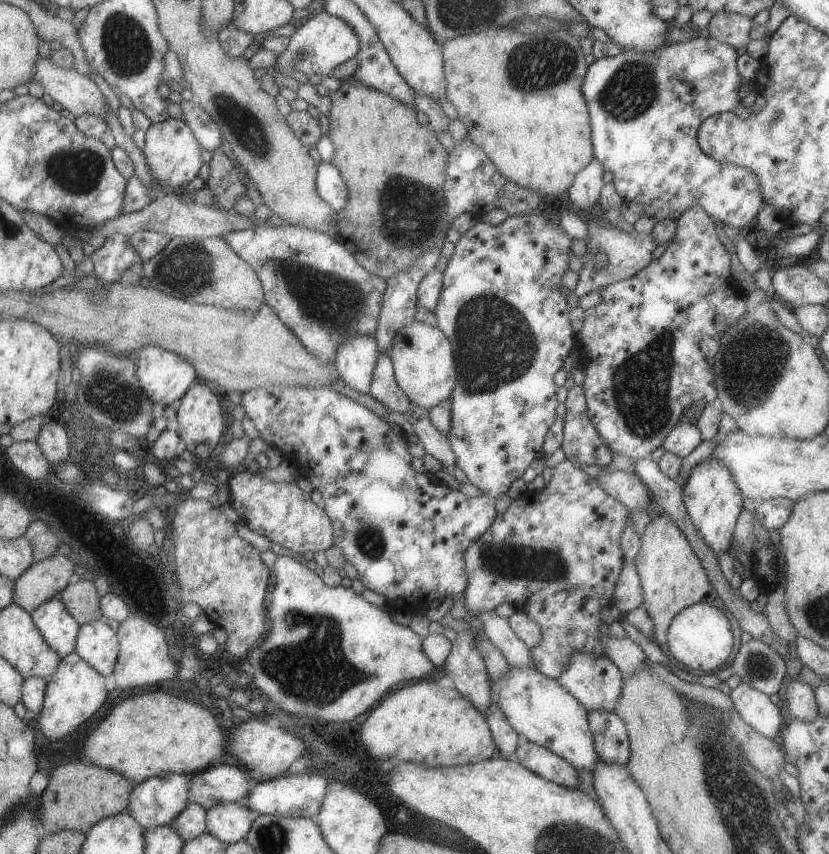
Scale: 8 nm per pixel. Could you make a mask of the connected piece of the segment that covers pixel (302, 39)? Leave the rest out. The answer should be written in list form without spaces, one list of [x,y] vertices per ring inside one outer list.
[[[331,14],[309,16],[307,20],[297,24],[295,34],[289,38],[289,46],[281,56],[277,56],[277,66],[285,74],[285,80],[283,74],[279,74],[277,70],[275,76],[279,82],[289,82],[293,72],[303,72],[307,78],[313,74],[321,74],[325,78],[335,66],[353,58],[359,52],[359,48],[359,36],[355,34],[353,26],[349,26],[345,20]]]

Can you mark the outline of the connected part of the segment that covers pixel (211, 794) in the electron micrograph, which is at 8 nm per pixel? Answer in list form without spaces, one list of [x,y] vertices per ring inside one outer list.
[[[217,764],[191,776],[189,794],[193,804],[209,810],[215,804],[243,802],[251,794],[251,790],[243,768]]]

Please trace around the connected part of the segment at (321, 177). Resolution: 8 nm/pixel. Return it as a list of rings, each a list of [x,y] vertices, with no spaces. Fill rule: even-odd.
[[[321,162],[317,166],[315,188],[317,188],[319,198],[323,202],[327,202],[335,214],[345,210],[345,206],[349,202],[349,188],[345,186],[345,180],[343,180],[341,172],[333,164]]]

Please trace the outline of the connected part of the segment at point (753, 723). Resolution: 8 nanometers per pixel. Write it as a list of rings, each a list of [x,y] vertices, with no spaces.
[[[743,682],[729,692],[729,698],[745,724],[749,724],[755,732],[779,742],[781,728],[785,724],[785,710],[781,704],[773,704],[767,694],[753,690]]]

